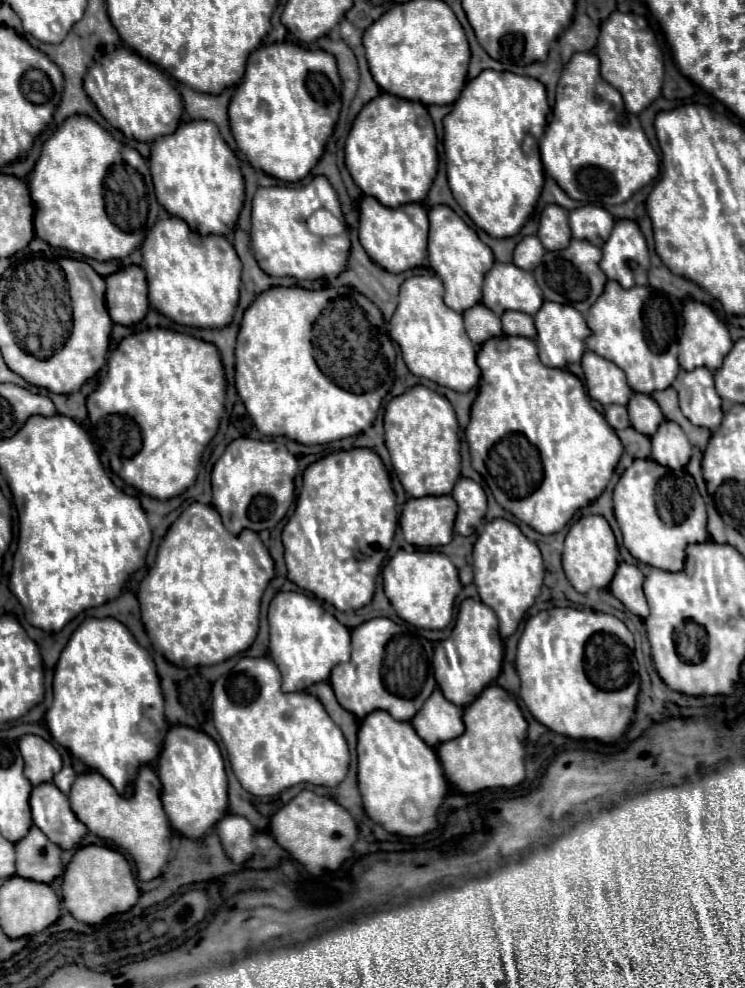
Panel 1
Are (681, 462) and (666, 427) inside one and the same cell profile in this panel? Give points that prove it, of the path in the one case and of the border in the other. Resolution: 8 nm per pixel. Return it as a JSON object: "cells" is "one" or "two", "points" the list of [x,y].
{"cells":"one","points":[[682,459]]}

